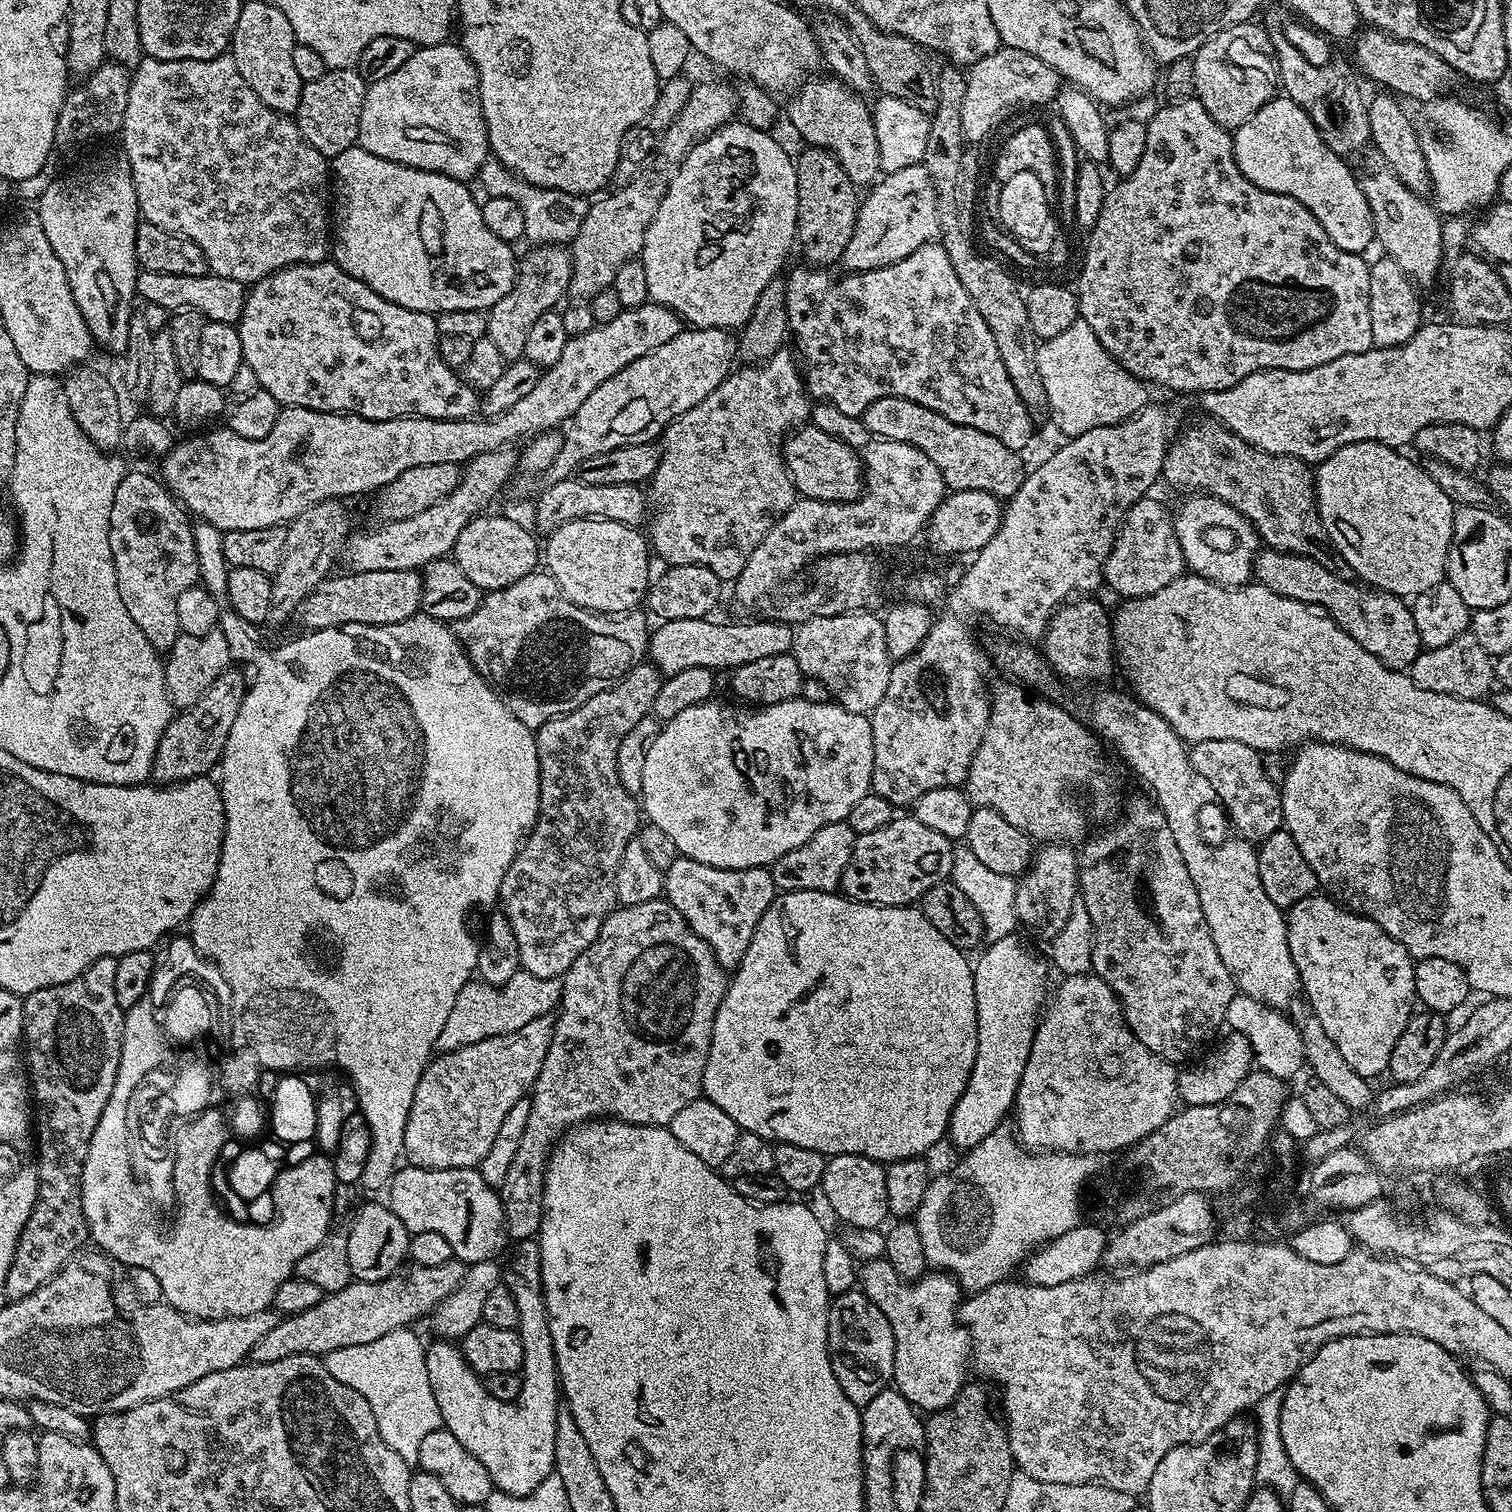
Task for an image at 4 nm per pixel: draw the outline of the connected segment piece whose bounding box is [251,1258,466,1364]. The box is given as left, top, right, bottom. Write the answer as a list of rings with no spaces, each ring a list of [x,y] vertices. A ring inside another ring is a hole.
[[[453,1258],[450,1262],[442,1262],[442,1266],[418,1266],[411,1262],[405,1263],[394,1274],[382,1278],[378,1282],[362,1282],[356,1280],[346,1285],[342,1290],[326,1294],[310,1310],[302,1310],[302,1314],[285,1316],[258,1341],[254,1346],[251,1359],[257,1364],[269,1364],[278,1362],[278,1358],[290,1358],[291,1356],[318,1356],[325,1357],[334,1350],[342,1350],[346,1346],[366,1346],[366,1342],[375,1342],[377,1338],[383,1338],[390,1334],[390,1330],[409,1327],[411,1320],[423,1321],[433,1312],[446,1297],[460,1286],[464,1278],[466,1265],[461,1260]]]

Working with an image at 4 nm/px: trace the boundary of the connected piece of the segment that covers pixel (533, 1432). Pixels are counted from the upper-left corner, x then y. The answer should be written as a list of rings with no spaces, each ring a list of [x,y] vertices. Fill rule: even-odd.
[[[539,1239],[517,1240],[511,1248],[508,1261],[502,1264],[502,1282],[510,1294],[514,1294],[514,1303],[518,1306],[518,1331],[524,1355],[524,1385],[520,1397],[512,1402],[498,1402],[498,1398],[486,1390],[483,1379],[468,1367],[459,1347],[439,1338],[427,1345],[426,1374],[430,1374],[430,1390],[434,1390],[434,1402],[438,1402],[441,1425],[486,1466],[493,1489],[511,1496],[525,1496],[554,1471],[554,1426],[562,1393],[542,1290]]]

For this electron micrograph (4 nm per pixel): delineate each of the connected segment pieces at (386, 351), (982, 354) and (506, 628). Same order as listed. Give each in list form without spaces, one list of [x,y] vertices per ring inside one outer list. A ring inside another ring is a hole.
[[[331,259],[317,264],[292,264],[288,268],[272,272],[258,283],[251,285],[247,289],[244,309],[235,325],[235,330],[242,342],[244,363],[254,370],[259,387],[263,391],[274,394],[274,398],[281,406],[305,408],[315,412],[339,412],[350,416],[361,416],[367,420],[393,420],[403,416],[421,416],[435,420],[463,420],[471,417],[475,413],[472,411],[475,408],[477,411],[478,408],[476,389],[464,383],[457,369],[446,366],[446,362],[442,362],[442,354],[438,354],[438,342],[441,335],[436,329],[436,316],[431,312],[406,310],[406,306],[398,306],[382,298],[382,294],[374,294],[374,290],[370,290],[366,282],[358,282],[358,278],[346,274],[346,270],[339,268]]]
[[[933,242],[914,250],[902,262],[894,262],[890,266],[882,266],[878,270],[869,272],[853,272],[844,274],[841,280],[835,280],[831,271],[820,266],[803,266],[796,268],[786,276],[785,306],[788,315],[788,331],[791,339],[796,339],[795,351],[798,353],[799,363],[802,365],[802,375],[808,390],[808,395],[813,401],[833,404],[842,410],[842,414],[863,417],[864,411],[870,406],[870,402],[878,402],[878,398],[897,396],[898,398],[910,398],[910,402],[918,402],[946,418],[950,422],[958,422],[962,426],[974,426],[974,430],[982,430],[982,434],[990,434],[990,438],[998,438],[1002,446],[1010,446],[1010,450],[1023,453],[1024,447],[1032,440],[1032,424],[1034,417],[1026,410],[1022,398],[1018,396],[1018,390],[1014,388],[1014,382],[1010,382],[1010,374],[1006,374],[1006,366],[1002,366],[1002,358],[998,354],[998,346],[994,342],[994,334],[990,334],[990,326],[978,314],[978,306],[966,294],[962,282],[958,282],[958,274],[954,274],[954,266],[950,266],[950,257],[946,250],[938,242]]]
[[[537,570],[526,574],[526,578],[518,578],[518,582],[510,586],[484,592],[478,610],[455,621],[454,631],[478,674],[496,691],[510,714],[514,714],[522,726],[535,730],[555,716],[565,716],[567,712],[578,710],[582,702],[611,688],[635,664],[645,659],[649,651],[650,625],[649,617],[641,612],[633,610],[605,614],[579,608],[564,596],[552,575]]]

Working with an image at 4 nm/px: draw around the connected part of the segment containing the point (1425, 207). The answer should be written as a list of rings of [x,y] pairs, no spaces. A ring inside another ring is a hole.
[[[1372,154],[1372,157],[1364,164],[1364,173],[1361,171],[1358,176],[1362,194],[1366,194],[1366,202],[1370,206],[1370,214],[1376,231],[1375,243],[1384,247],[1383,255],[1389,260],[1398,262],[1402,270],[1407,274],[1409,280],[1417,285],[1432,284],[1436,275],[1440,272],[1440,264],[1445,263],[1444,251],[1442,250],[1442,216],[1425,197],[1416,196],[1406,182],[1394,172],[1386,161],[1381,160],[1379,155]]]

